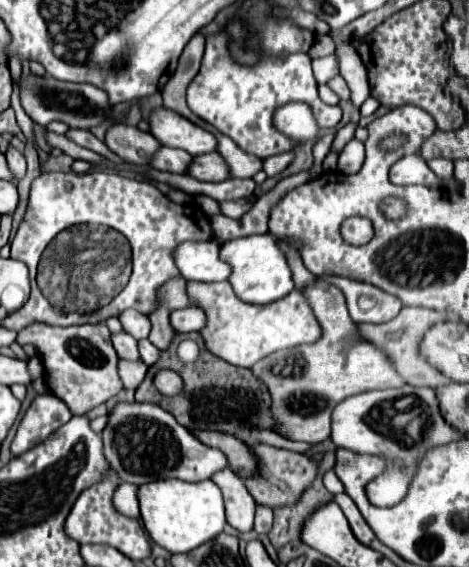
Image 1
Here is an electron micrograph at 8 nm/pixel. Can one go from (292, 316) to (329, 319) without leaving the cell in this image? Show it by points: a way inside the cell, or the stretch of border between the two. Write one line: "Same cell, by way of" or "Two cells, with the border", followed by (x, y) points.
Two cells, with the border (276, 352), (295, 348), (302, 344), (313, 344), (323, 336), (322, 327), (318, 319), (315, 319), (313, 310), (310, 304), (308, 304), (303, 291)

